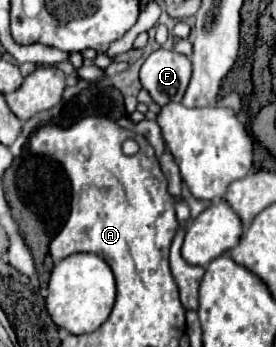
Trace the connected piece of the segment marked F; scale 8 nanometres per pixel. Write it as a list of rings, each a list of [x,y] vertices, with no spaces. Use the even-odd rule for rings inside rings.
[[[174,50],[152,52],[140,68],[140,82],[156,104],[180,102],[192,76],[192,62]]]

